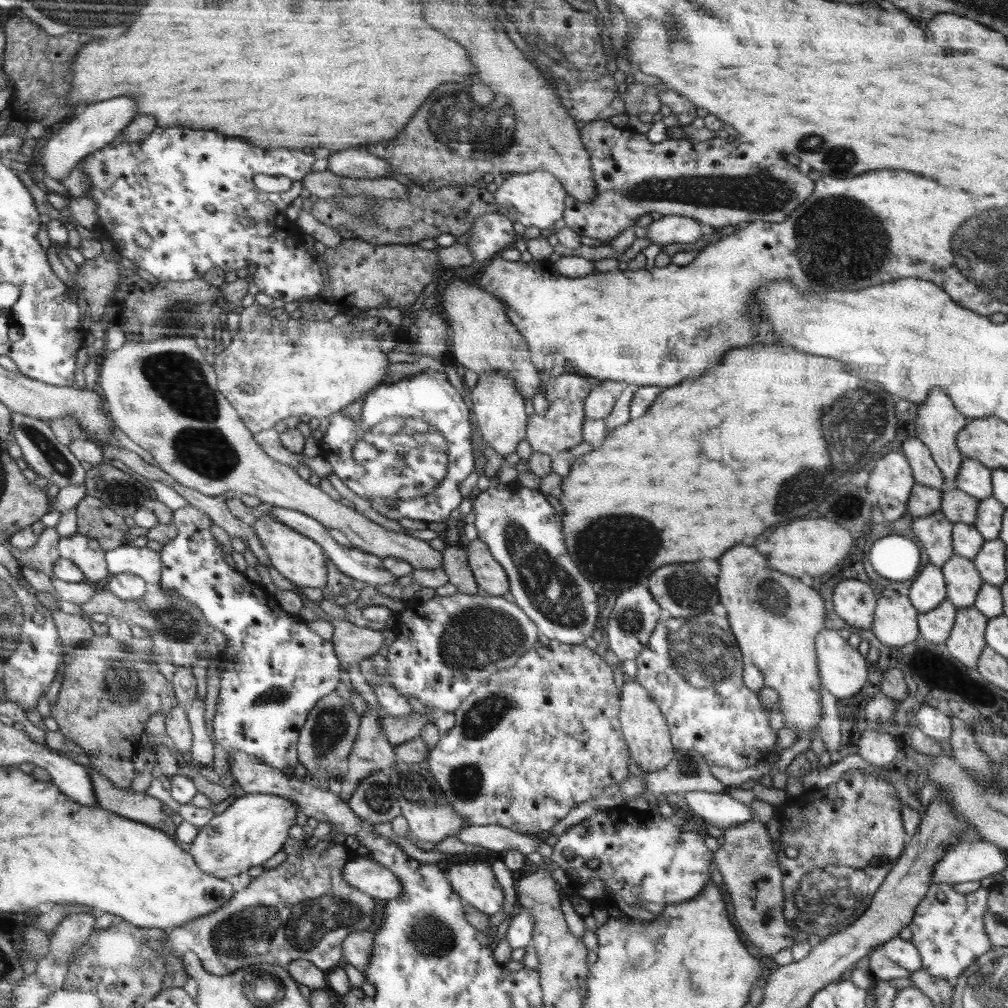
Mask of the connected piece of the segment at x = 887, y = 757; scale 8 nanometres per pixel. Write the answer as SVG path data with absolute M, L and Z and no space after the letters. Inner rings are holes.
M867 728L857 744L857 755L877 767L890 767L897 752L895 736L877 728Z

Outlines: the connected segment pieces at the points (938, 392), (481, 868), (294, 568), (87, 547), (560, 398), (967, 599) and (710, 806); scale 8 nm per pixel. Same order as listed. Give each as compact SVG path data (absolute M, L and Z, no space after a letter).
M936 387L934 391L930 391L928 399L920 404L918 409L918 418L916 419L916 436L928 448L932 460L936 466L942 471L944 480L941 491L944 493L948 490L954 490L956 486L956 477L962 465L963 458L956 448L957 434L966 427L970 420L958 413L952 399L944 393L944 389Z
M475 858L475 861L460 861L445 867L454 892L465 903L487 915L497 913L504 904L504 892L498 884L490 859Z
M270 515L256 517L252 527L256 535L259 536L262 546L266 548L271 565L290 582L298 587L310 586L310 588L320 588L326 584L326 558L322 554L322 548L317 541L306 537L305 534L272 519Z
M78 533L60 537L58 548L59 556L71 560L86 579L103 584L110 576L105 551L93 537Z
M567 368L558 378L550 377L545 388L548 408L546 408L544 416L537 413L530 416L525 440L534 452L548 454L551 458L555 458L560 453L570 451L583 442L582 424L586 420L585 400L594 387L588 381L588 377Z
M952 555L941 569L946 583L947 599L956 608L972 607L984 583L974 560Z
M692 790L680 794L688 802L689 810L699 814L707 823L727 829L752 821L750 804L732 798L728 793L710 793Z

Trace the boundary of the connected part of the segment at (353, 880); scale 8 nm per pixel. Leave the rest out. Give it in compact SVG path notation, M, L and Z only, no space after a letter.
M356 856L346 864L345 880L348 885L374 899L386 902L402 894L402 884L390 869L382 864Z

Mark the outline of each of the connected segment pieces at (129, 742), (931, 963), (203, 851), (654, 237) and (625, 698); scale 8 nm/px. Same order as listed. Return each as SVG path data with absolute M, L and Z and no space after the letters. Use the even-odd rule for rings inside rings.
M106 636L89 638L66 653L64 676L56 701L50 706L50 716L58 723L59 731L90 756L89 769L116 783L120 788L130 786L134 778L132 760L120 764L122 758L136 754L138 736L154 712L166 714L176 707L176 693L168 679L158 671L159 655L140 659L127 646Z
M931 884L924 899L918 904L913 920L909 925L912 929L912 940L910 942L918 949L921 964L928 974L940 976L946 980L955 980L979 956L993 948L988 936L986 936L986 928L984 928L982 918L986 912L986 905L988 905L988 889L980 887L976 892L970 892L970 894L959 894L954 890L952 884ZM938 892L942 892L946 896L945 902L938 901Z
M245 794L238 797L221 814L214 815L191 843L190 852L202 872L226 879L246 873L252 866L268 861L284 847L289 838L288 830L294 826L296 812L300 810L296 801L275 794Z
M668 215L652 220L645 228L651 244L694 243L702 237L705 227L689 216Z
M623 679L622 687L622 732L626 732L626 740L630 740L630 752L634 762L643 771L652 773L662 770L672 760L674 752L671 734L661 707L653 699L644 685L635 680Z

